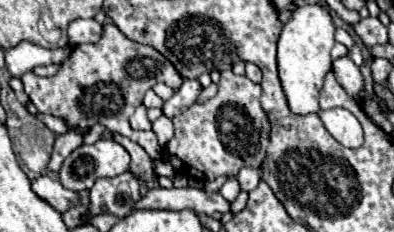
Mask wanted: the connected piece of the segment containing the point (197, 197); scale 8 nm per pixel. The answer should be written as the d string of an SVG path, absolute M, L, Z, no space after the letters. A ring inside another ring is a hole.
M152 188L146 196L136 202L136 208L154 208L154 210L194 210L212 216L214 212L228 212L230 202L220 194L208 194L202 188Z

